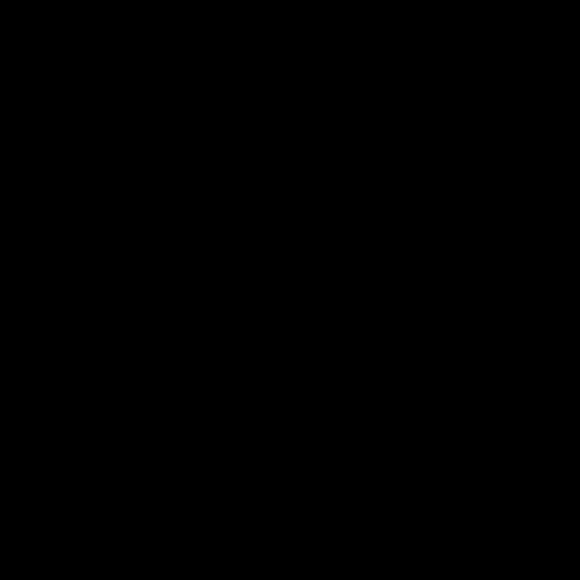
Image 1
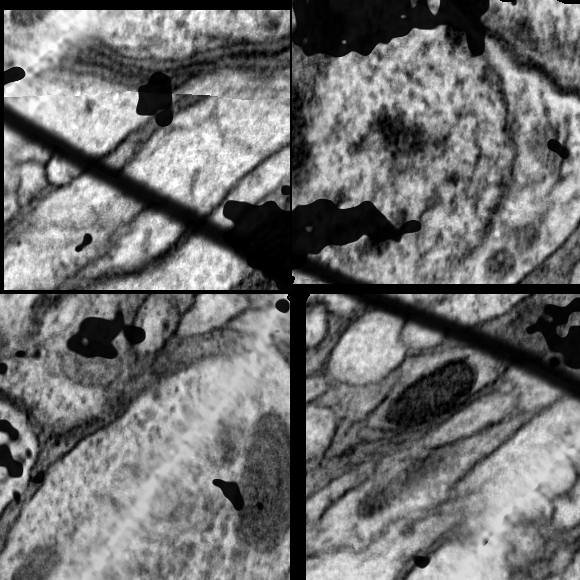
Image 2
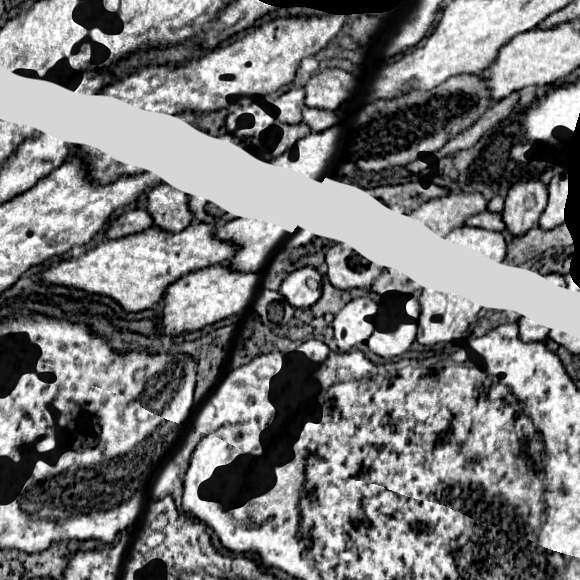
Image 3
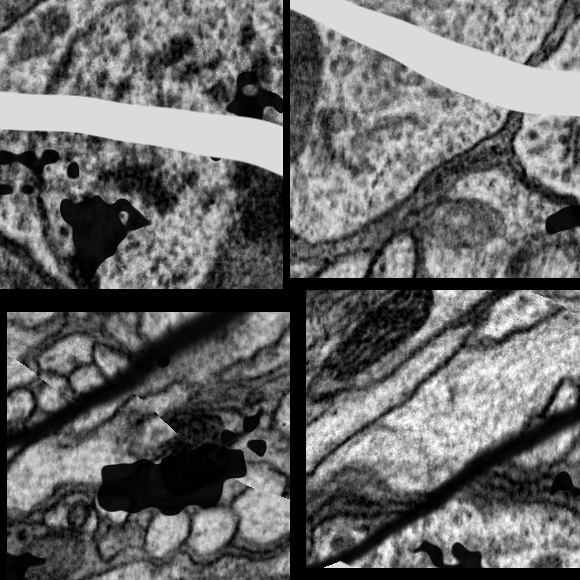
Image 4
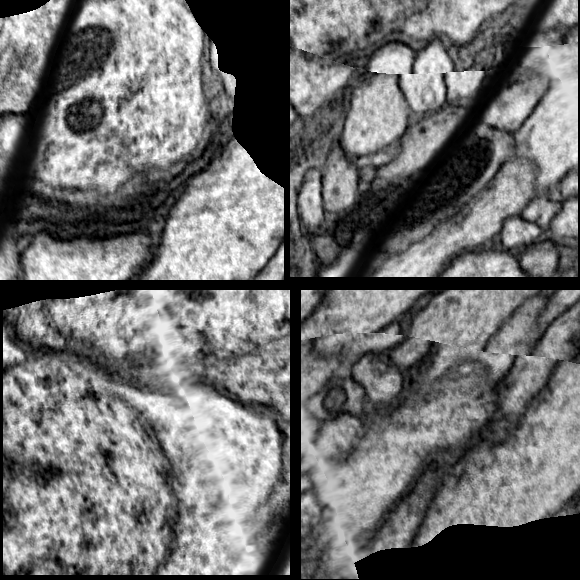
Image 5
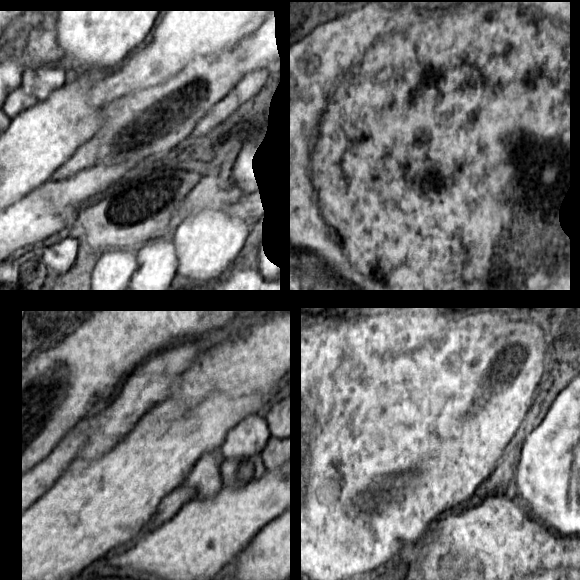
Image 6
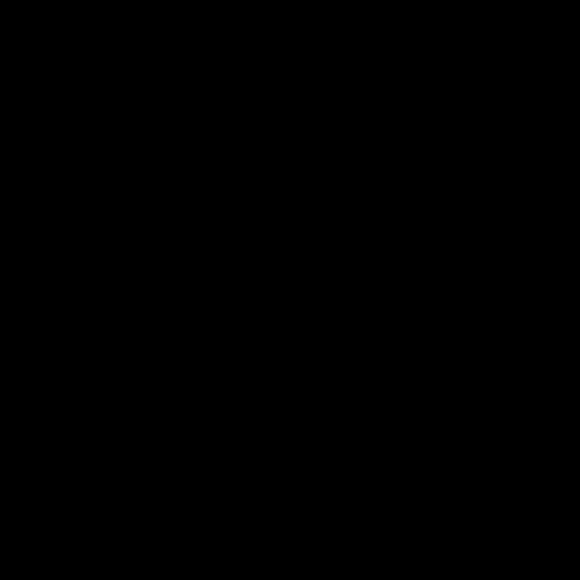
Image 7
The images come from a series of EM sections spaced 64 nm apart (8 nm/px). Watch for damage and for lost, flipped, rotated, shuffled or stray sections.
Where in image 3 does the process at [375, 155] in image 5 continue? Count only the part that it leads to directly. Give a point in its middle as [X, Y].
[489, 221]

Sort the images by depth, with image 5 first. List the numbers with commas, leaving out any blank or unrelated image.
5, 3, 6, 2, 4

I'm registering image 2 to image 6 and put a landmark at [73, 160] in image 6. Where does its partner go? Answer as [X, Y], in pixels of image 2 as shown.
[503, 433]

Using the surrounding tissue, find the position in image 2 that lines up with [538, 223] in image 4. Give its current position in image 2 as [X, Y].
[12, 365]

